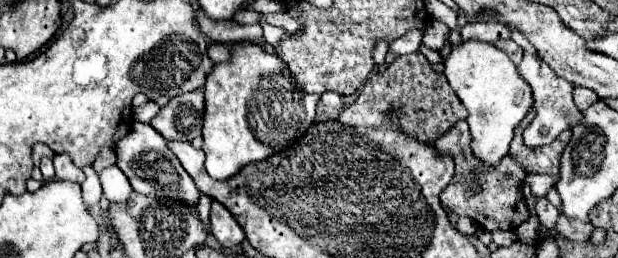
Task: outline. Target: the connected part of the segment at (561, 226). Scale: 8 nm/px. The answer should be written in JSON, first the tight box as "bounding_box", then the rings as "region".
{"bounding_box":[557,218,595,242],"region":[[[561,218],[557,220],[557,230],[569,238],[569,240],[579,240],[579,242],[587,242],[591,238],[591,232],[595,230],[593,224],[583,224],[583,222],[571,222],[567,218]]]}

